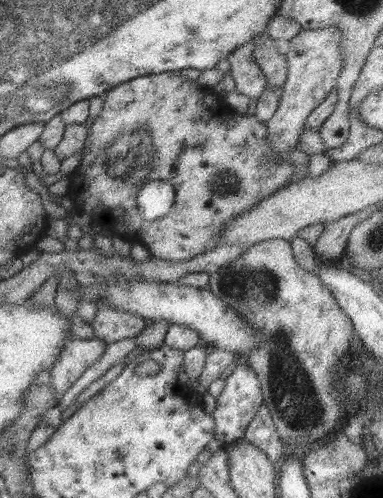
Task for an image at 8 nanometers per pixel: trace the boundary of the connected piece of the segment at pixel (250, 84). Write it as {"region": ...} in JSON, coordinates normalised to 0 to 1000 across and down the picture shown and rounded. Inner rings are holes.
{"region":[[[632,98],[611,100],[593,112],[601,151],[611,159],[611,183],[642,191],[650,199],[671,199],[695,177],[695,155],[681,137]]]}

